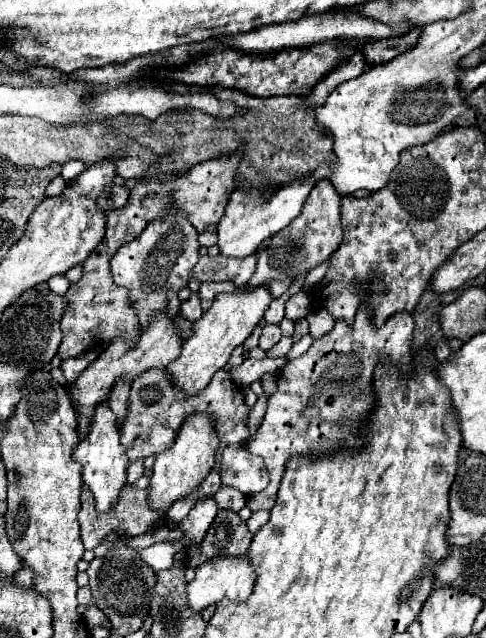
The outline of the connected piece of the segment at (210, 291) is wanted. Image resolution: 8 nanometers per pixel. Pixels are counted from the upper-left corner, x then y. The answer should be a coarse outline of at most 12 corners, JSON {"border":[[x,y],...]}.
{"border":[[204,282],[200,284],[202,312],[212,306],[220,292],[236,290],[232,282]]}

